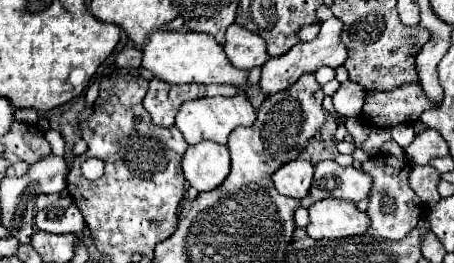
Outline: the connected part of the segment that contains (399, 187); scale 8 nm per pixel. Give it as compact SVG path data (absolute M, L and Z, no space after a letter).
M373 157L365 161L363 171L371 175L373 187L371 187L371 197L369 197L369 207L367 215L371 219L371 225L367 229L369 235L373 237L385 237L385 239L403 239L419 221L423 207L419 197L411 191L407 177L411 171L411 165L405 159L395 159L395 157Z

